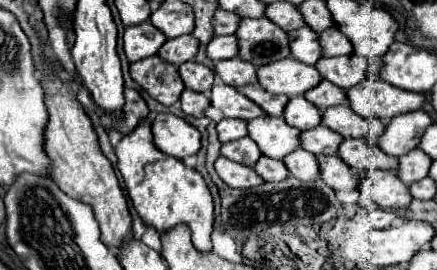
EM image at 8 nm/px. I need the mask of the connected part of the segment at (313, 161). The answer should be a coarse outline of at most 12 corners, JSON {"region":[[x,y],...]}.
{"region":[[297,148],[283,158],[291,176],[321,178],[317,156]]}

